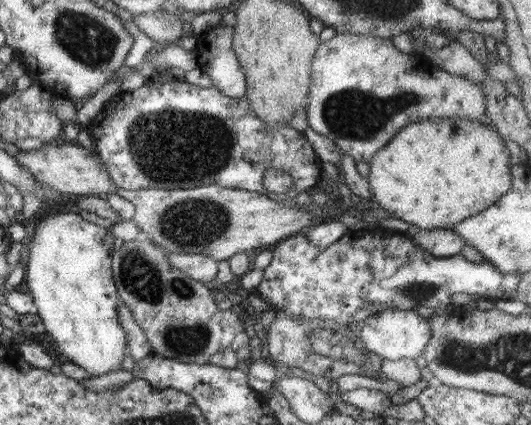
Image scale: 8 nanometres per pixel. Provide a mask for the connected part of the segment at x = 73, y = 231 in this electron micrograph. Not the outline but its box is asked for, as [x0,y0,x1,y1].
[26,212,128,376]

